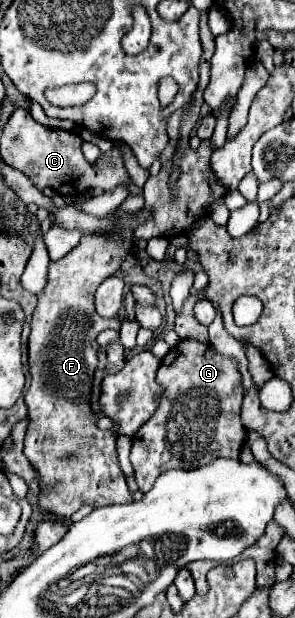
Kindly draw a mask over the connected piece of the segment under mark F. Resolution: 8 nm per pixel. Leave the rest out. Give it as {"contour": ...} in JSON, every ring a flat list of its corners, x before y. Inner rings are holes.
{"contour":[[124,213,116,225,110,237,102,235,82,235,82,241,72,253,68,253,60,261,50,263,50,275,48,275,48,285,44,293,38,297,38,307,34,311,32,319,32,331,30,331,30,375,32,375,32,385,24,395,26,407,28,407,28,431,24,437,24,455,28,461,38,469,40,475,40,485,42,485,42,495,40,495,40,507,46,511,52,511,58,517,70,519,82,505,116,505,116,503,132,503,130,489,126,485,126,477,118,467,118,457,116,457,116,435,110,431,100,431,96,427,96,415,90,411,90,387,92,387,92,377,94,369,98,363,98,343,96,335,102,329,110,327,120,327,118,319,104,319,96,313,94,309,94,293,98,285,112,277,122,259,130,253,134,247,134,237,132,229,144,221,144,213]]}

